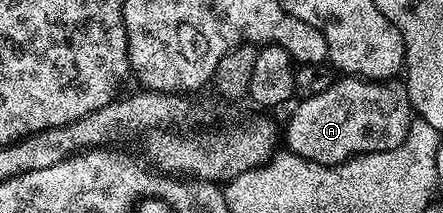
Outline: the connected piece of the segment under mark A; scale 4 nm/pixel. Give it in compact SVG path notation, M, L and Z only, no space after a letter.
M358 77L336 78L325 93L299 99L294 107L295 112L287 123L286 150L327 167L357 155L397 149L405 141L413 118L411 99L402 82Z

